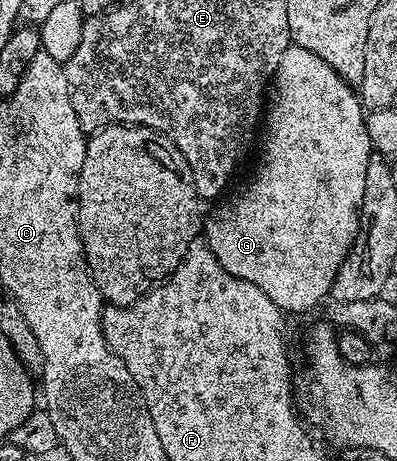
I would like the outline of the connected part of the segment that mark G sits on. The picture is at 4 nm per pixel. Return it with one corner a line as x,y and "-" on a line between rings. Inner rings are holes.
290,44
288,48
283,52
283,60
279,60
279,68
273,74
273,81
271,83
271,93
267,98
267,109
263,114
263,133
260,135
261,138
261,159
257,162
257,171
253,174
253,179
250,180
249,183
245,186
245,191
242,192
238,198
233,198
230,202
222,201
220,204
222,206
217,206
213,211
208,211
207,217
203,222
203,240
209,247
211,248
211,252
215,256
215,260
222,266
223,268
227,268
227,272
231,272
231,276
235,276
239,280
247,280
247,284
255,284
255,288
259,288
259,292
264,292
264,294
270,298
274,304
277,305
282,312
288,312
290,315
293,314
301,314
304,310
309,310
312,306
317,306
320,304
324,298
328,299
330,297
331,291
333,289
333,281
335,280
335,276
339,272
339,268
343,264
343,260
347,256
347,252
353,246
353,241
355,240
355,236
357,235
357,229
359,228
359,224
361,223
361,205
363,204
363,188
367,184
367,160
372,156
375,152
375,147
373,145
373,141
369,139
369,133
367,132
367,128
365,127
365,119
367,117
366,111
363,109
361,104
361,99
359,97
358,91
354,89
354,87
350,86
348,82
345,82
341,79
339,74
335,72
335,68
331,68
331,64
327,64
324,60
319,60
319,56
315,56
315,52
311,52
307,48
299,48
298,46
294,46

